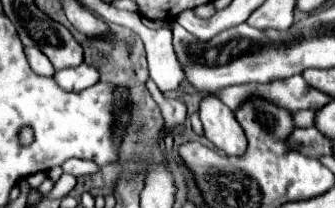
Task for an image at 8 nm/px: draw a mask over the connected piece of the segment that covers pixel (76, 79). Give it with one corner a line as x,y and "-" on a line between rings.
81,63
79,67
69,67
55,73
55,81
65,91
83,91
99,81
99,71
93,65

